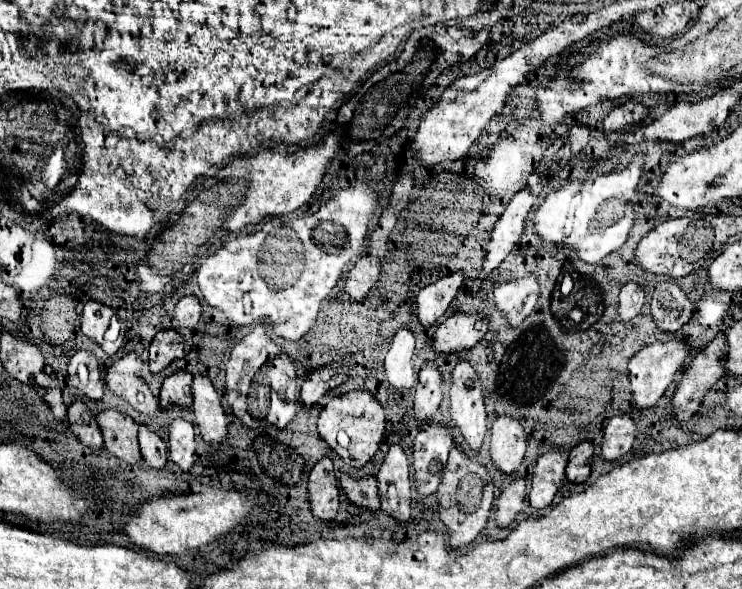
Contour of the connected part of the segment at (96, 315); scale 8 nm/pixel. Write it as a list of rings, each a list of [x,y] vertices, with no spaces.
[[[88,301],[82,311],[82,327],[80,329],[84,331],[84,335],[94,339],[108,357],[114,357],[114,353],[122,347],[122,341],[124,341],[124,331],[118,335],[116,341],[108,341],[104,337],[114,313],[116,313],[114,307],[108,307],[100,301]]]

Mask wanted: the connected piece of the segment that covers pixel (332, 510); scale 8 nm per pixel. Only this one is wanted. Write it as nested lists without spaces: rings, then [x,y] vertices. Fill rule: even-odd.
[[[322,457],[310,471],[308,491],[312,513],[320,519],[334,519],[340,505],[340,489],[330,457]]]

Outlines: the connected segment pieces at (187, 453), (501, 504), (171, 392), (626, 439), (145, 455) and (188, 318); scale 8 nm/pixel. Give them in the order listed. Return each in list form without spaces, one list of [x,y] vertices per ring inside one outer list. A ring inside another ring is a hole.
[[[174,419],[170,423],[170,433],[168,433],[168,451],[170,459],[182,469],[188,471],[194,465],[194,423],[186,419]]]
[[[518,477],[506,489],[502,489],[502,495],[496,501],[496,521],[500,527],[508,527],[522,511],[526,501],[526,487],[526,477]]]
[[[178,369],[170,377],[164,379],[162,389],[160,389],[160,405],[168,407],[170,403],[190,407],[192,403],[192,375],[184,369]]]
[[[622,413],[622,415],[612,417],[604,429],[600,457],[606,461],[614,461],[614,459],[626,455],[630,451],[630,447],[634,445],[636,435],[638,435],[638,429],[636,429],[636,421],[632,419],[632,415]]]
[[[140,425],[140,449],[142,449],[142,459],[156,469],[162,469],[166,459],[168,459],[168,451],[166,451],[166,443],[162,441],[162,437],[158,433],[154,433],[148,425]]]
[[[184,295],[178,301],[176,319],[180,321],[180,327],[196,327],[200,315],[202,315],[202,305],[196,295]]]

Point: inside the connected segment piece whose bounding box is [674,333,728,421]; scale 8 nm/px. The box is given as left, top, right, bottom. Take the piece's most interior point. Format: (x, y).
(709, 365)

